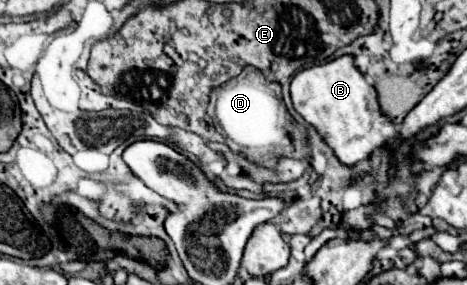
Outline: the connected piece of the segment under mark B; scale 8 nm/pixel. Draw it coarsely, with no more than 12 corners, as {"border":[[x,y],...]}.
{"border":[[352,56],[298,72],[294,110],[352,168],[398,132]]}

